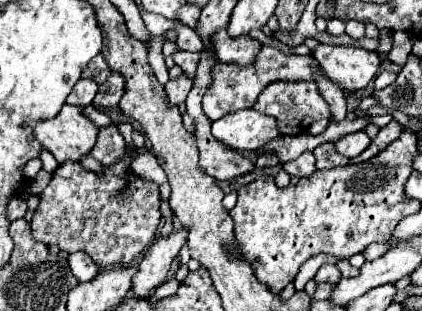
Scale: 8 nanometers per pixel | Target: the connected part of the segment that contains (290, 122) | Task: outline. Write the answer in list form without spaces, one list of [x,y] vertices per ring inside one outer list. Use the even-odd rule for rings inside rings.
[[[286,80],[274,82],[262,90],[254,108],[258,108],[258,112],[262,112],[262,114],[274,116],[278,120],[278,128],[284,136],[302,134],[308,130],[308,126],[312,122],[330,118],[330,108],[328,108],[326,100],[320,96],[318,86],[314,82],[286,82]]]

